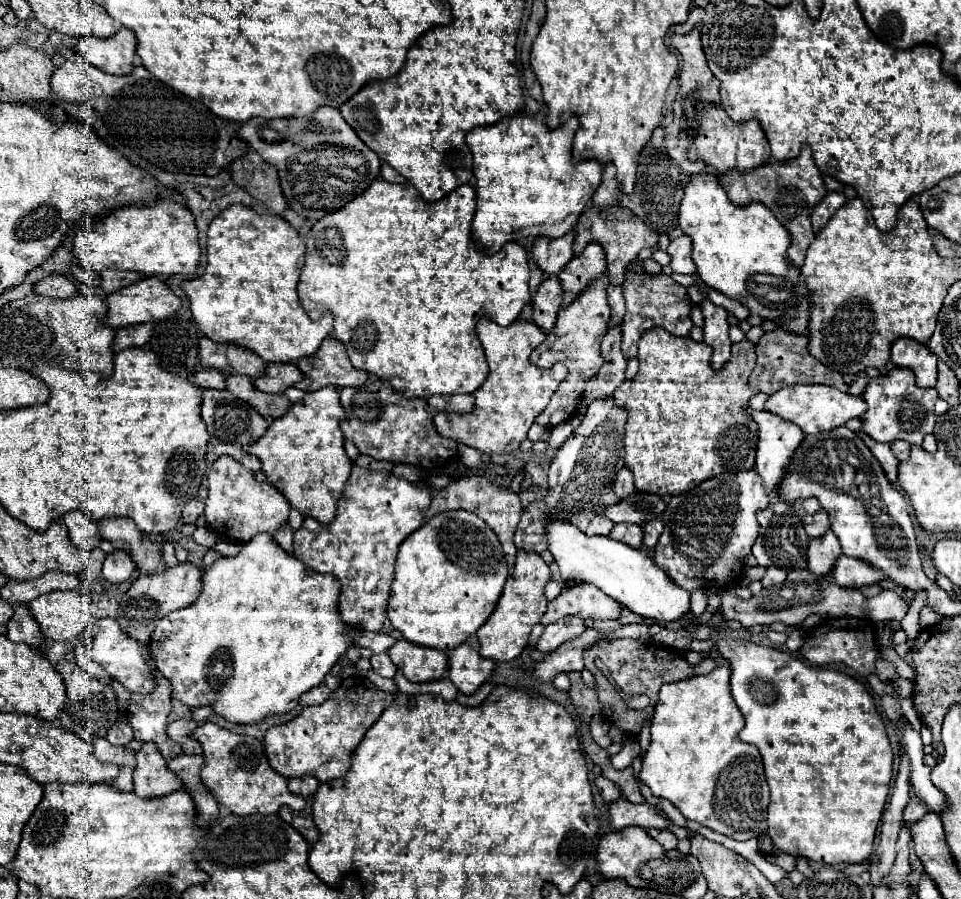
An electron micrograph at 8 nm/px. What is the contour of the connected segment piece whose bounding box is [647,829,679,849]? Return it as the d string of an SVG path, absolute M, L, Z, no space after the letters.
M647 829L647 833L657 839L659 843L663 843L663 847L667 849L677 849L677 837L671 833L671 831L661 831L661 829Z

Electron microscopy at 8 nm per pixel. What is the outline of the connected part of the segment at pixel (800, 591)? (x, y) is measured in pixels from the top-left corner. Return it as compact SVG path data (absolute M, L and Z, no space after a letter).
M791 571L783 583L763 589L759 595L753 595L749 601L743 601L731 593L721 595L721 613L725 615L725 619L737 619L747 629L755 625L771 625L775 621L793 625L793 623L801 623L809 615L819 615L821 619L851 615L851 617L871 619L875 623L889 621L889 619L901 621L907 613L907 607L909 607L909 601L905 601L901 595L897 595L891 589L883 589L875 597L863 597L859 589L839 587L831 583L827 577L817 577L811 571Z

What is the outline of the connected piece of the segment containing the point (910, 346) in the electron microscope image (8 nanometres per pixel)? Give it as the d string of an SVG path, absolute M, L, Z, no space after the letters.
M899 337L891 347L891 363L897 367L911 367L919 387L933 387L937 381L937 355L915 339Z

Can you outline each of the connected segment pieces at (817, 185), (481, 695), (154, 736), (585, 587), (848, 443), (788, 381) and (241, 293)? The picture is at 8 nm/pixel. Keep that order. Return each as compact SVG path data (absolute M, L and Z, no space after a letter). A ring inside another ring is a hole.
M803 145L799 157L789 159L789 161L771 161L761 167L753 167L749 171L731 169L731 171L719 175L719 183L723 185L723 189L727 191L729 199L735 205L747 205L751 201L759 201L773 211L773 215L791 233L791 247L789 247L787 255L789 255L791 263L801 267L801 263L805 259L805 251L811 245L811 241L815 239L815 233L811 229L811 219L809 219L811 211L827 195L827 189L821 179L821 171L815 167L811 149L807 145Z
M483 683L483 687L479 687L473 695L463 695L463 693L459 693L459 695L457 695L457 701L459 701L461 705L479 705L479 703L489 695L491 689L493 689L491 683Z
M159 671L155 673L155 681L157 687L151 693L131 695L129 723L133 727L135 739L157 743L163 757L171 759L181 753L179 743L167 739L165 733L167 717L171 713L171 683L167 683Z
M579 583L573 587L563 587L561 595L549 601L549 607L541 619L541 625L555 623L565 615L579 615L583 619L617 619L621 605L599 591L599 587L591 583Z
M845 425L835 431L807 435L803 439L787 477L781 481L779 495L787 503L817 497L821 507L829 513L831 529L841 543L843 555L861 559L881 569L887 579L895 581L903 589L915 591L921 587L933 587L921 567L915 527L905 497L889 483L883 467L879 467L875 455L871 455L863 439ZM869 511L875 511L875 525Z
M775 329L765 333L759 343L755 345L757 349L757 365L749 375L749 385L755 387L757 391L763 391L767 395L775 393L781 389L781 385L793 385L793 383L823 383L831 385L843 393L849 391L849 385L841 381L841 375L837 371L831 371L823 363L819 363L809 351L807 351L809 339L805 335L791 335L783 329Z
M233 203L215 217L207 231L207 267L197 279L183 281L181 289L191 301L193 319L199 323L203 333L215 343L237 343L255 351L263 361L297 361L305 355L313 355L321 341L331 335L333 319L331 313L321 315L313 321L297 299L297 277L305 263L305 243L297 229L277 215L259 215L253 207Z

